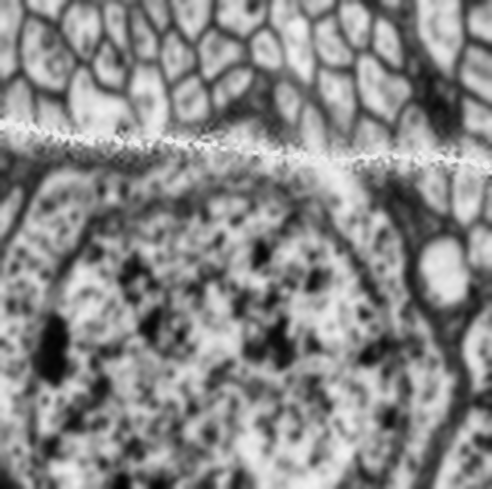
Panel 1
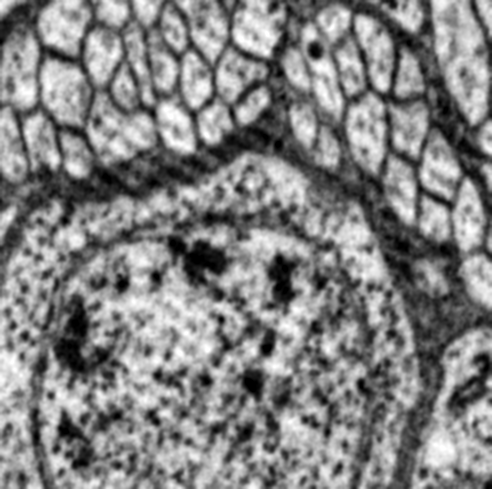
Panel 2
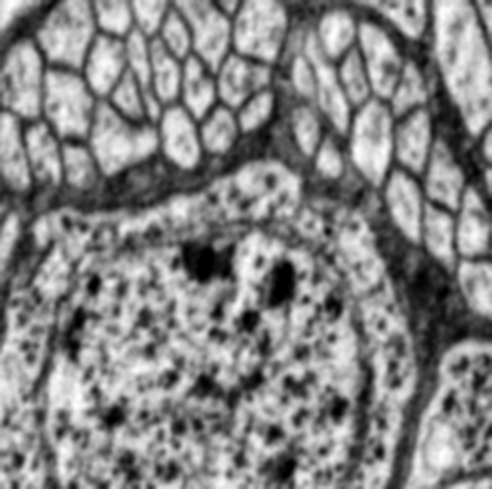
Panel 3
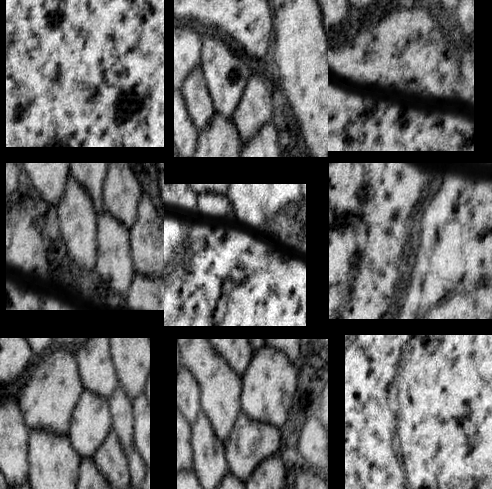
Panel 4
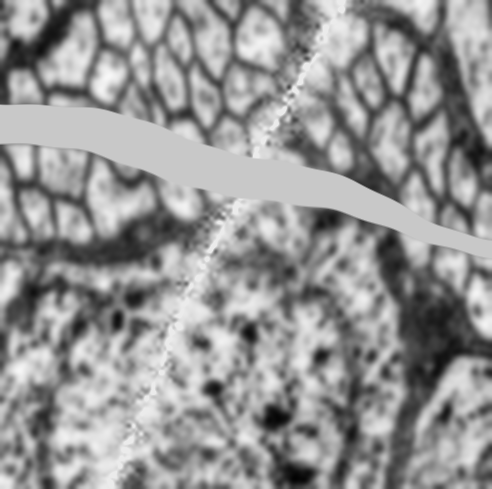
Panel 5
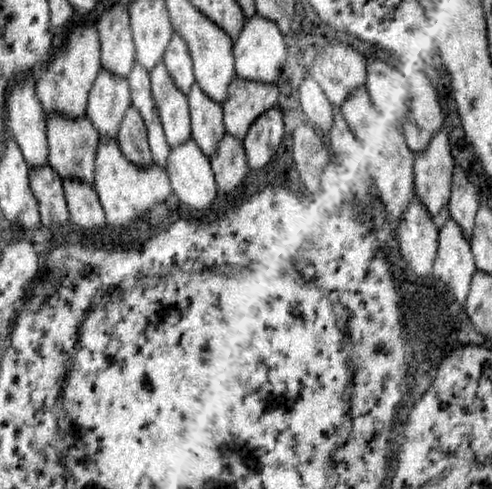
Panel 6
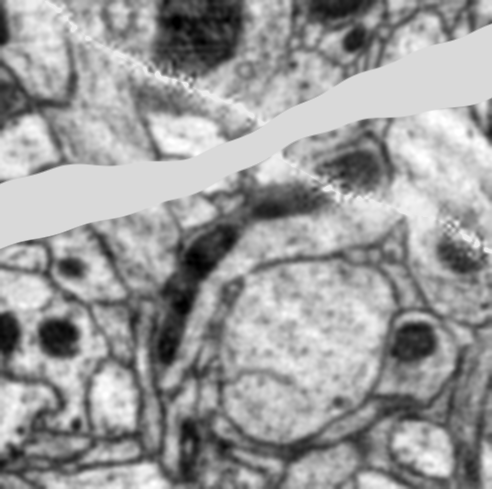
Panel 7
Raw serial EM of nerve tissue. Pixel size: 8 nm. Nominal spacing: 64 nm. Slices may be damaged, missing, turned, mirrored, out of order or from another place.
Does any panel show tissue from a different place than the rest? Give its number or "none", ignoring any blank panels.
7

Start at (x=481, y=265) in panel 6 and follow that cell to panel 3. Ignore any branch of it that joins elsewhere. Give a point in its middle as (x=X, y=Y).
(x=474, y=222)

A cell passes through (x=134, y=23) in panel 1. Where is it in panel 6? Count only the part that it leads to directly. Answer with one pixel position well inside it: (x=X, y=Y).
(x=172, y=104)

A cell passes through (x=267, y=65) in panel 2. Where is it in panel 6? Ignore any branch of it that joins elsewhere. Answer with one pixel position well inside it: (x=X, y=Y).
(x=247, y=100)

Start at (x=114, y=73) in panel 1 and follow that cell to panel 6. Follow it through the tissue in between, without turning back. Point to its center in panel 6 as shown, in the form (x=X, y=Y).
(x=132, y=137)

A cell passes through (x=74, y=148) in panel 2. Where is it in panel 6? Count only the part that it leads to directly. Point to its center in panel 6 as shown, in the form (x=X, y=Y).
(x=85, y=208)

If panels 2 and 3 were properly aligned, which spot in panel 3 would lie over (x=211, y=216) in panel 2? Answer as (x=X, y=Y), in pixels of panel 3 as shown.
(x=211, y=216)

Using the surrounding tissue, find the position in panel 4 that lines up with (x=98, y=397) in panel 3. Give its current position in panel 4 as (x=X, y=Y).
(x=444, y=400)

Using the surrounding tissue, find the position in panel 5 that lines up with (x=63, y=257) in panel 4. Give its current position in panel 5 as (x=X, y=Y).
(x=396, y=248)

